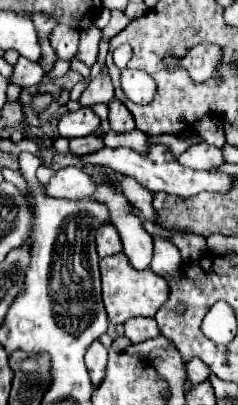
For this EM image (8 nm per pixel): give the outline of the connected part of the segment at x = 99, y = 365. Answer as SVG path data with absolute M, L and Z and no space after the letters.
M92 342L86 350L86 368L92 378L92 386L98 388L106 374L106 362L108 362L108 350L100 342Z

